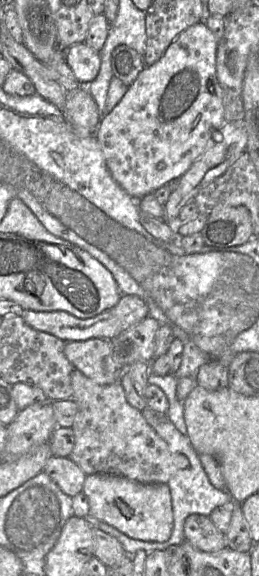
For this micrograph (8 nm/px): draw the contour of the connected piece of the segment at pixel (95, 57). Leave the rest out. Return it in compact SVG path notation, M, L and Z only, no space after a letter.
M85 42L69 47L65 53L65 60L82 85L88 86L100 71L99 51L94 50Z

